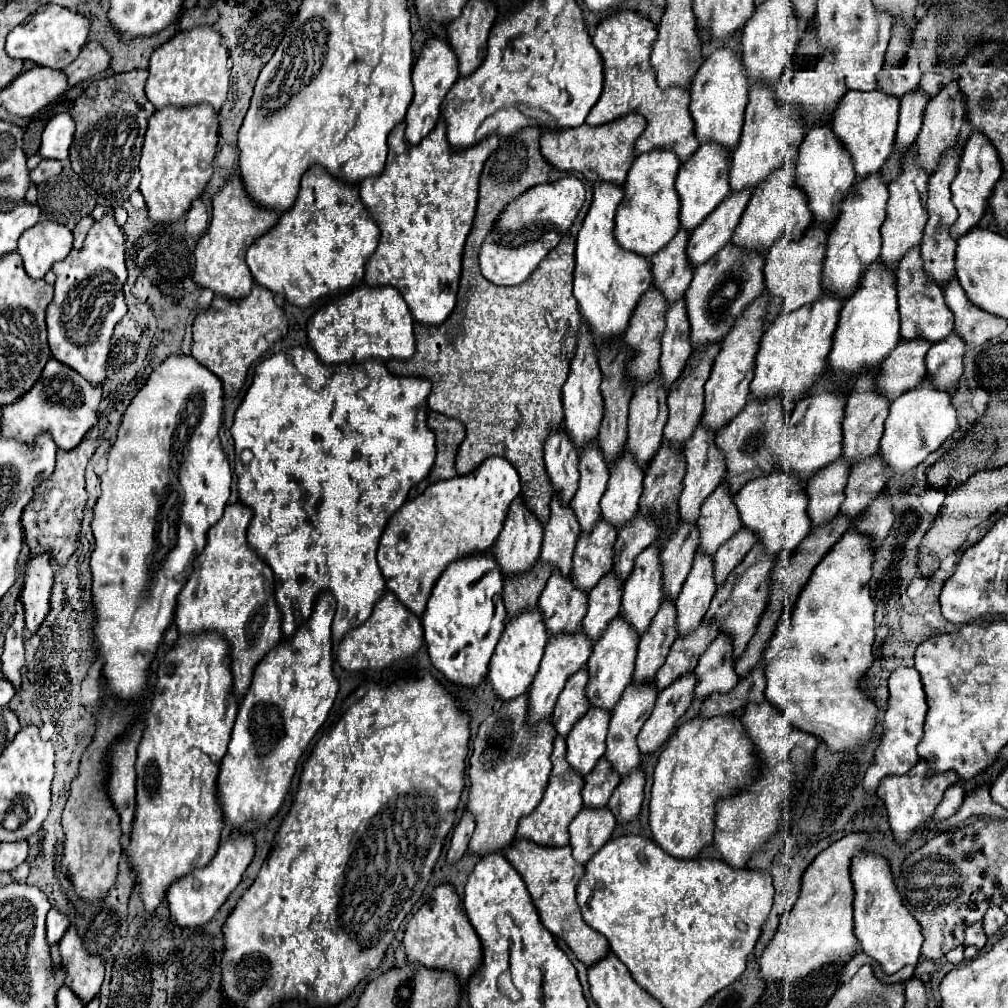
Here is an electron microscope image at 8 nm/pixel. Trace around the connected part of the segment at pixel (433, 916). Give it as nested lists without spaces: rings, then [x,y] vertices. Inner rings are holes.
[[[439,884],[433,894],[431,900],[425,902],[407,922],[405,928],[405,952],[407,958],[411,962],[421,962],[427,968],[439,968],[439,970],[451,970],[459,974],[459,982],[467,982],[469,976],[479,968],[481,964],[481,942],[471,926],[471,922],[467,920],[463,908],[461,908],[461,900],[455,892],[455,888],[451,884]]]

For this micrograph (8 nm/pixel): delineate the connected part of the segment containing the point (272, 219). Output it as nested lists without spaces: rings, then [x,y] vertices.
[[[239,174],[227,180],[213,194],[211,222],[195,248],[195,272],[193,272],[195,284],[211,288],[215,294],[229,298],[247,296],[253,288],[253,276],[249,266],[245,264],[245,252],[259,236],[263,236],[269,228],[273,228],[277,220],[279,220],[277,212],[263,212],[263,208],[255,208],[255,204],[247,200],[247,192],[243,192],[243,180],[239,180]]]

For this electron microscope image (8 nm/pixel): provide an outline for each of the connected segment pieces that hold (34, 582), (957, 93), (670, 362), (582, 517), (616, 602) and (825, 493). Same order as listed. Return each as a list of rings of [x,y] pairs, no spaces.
[[[45,554],[27,560],[21,602],[25,606],[25,628],[33,636],[49,614],[49,596],[53,588],[53,568]]]
[[[953,80],[953,82],[945,84],[945,86],[939,90],[939,94],[929,100],[929,104],[927,104],[927,108],[925,108],[923,128],[921,128],[921,132],[919,132],[917,146],[919,146],[919,164],[921,164],[929,174],[933,174],[933,172],[937,170],[937,162],[939,162],[941,154],[957,142],[957,136],[959,136],[959,128],[961,128],[963,118],[965,118],[963,92],[959,90],[959,84]]]
[[[681,298],[667,310],[667,328],[663,334],[663,352],[659,358],[661,374],[667,388],[671,388],[671,384],[679,378],[689,356],[691,344],[687,344],[687,312],[683,312]]]
[[[599,442],[591,444],[587,452],[579,452],[579,490],[571,500],[571,508],[575,510],[575,516],[581,524],[583,532],[591,532],[595,522],[599,520],[599,500],[607,488],[609,480],[609,468],[603,460],[603,454],[599,452]]]
[[[615,570],[607,572],[607,576],[603,576],[603,580],[589,592],[589,610],[581,626],[593,642],[599,640],[607,624],[619,614],[621,596],[623,596],[623,584],[617,578]]]
[[[837,460],[835,464],[827,464],[823,472],[817,472],[807,482],[807,496],[809,496],[809,516],[811,524],[827,524],[841,508],[843,502],[843,488],[847,484],[851,468]]]

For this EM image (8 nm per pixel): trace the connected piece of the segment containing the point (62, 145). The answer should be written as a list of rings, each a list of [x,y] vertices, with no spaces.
[[[67,112],[53,116],[41,134],[41,146],[39,146],[41,158],[67,160],[69,146],[73,142],[73,132],[75,132],[75,122]]]

